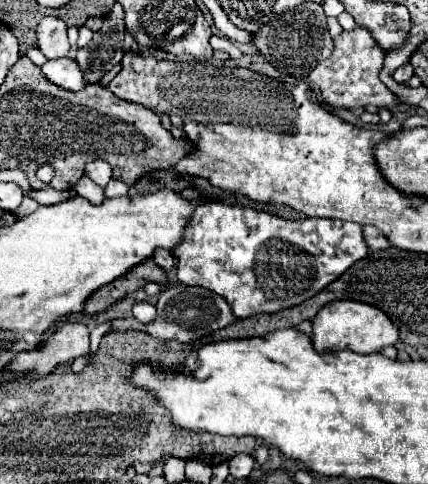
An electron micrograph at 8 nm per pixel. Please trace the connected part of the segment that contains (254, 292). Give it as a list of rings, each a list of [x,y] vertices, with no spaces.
[[[223,203],[199,205],[187,221],[181,241],[171,251],[173,257],[179,261],[177,279],[185,285],[199,285],[225,297],[239,319],[259,313],[277,313],[301,305],[303,301],[315,297],[337,277],[341,277],[355,261],[367,257],[367,245],[361,235],[361,225],[357,223],[337,219],[285,221],[265,211],[231,207]]]

